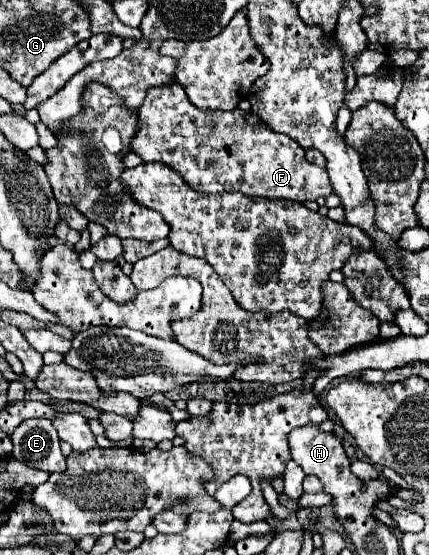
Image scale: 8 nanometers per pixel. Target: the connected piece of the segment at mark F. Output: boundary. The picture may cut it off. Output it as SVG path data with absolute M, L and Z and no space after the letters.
M170 83L162 87L150 87L146 91L144 103L140 105L140 127L136 137L132 139L132 151L140 155L146 163L160 161L184 175L186 183L200 193L224 193L224 191L240 191L250 197L264 199L290 199L296 203L304 203L308 199L328 197L332 193L332 185L328 181L328 173L322 167L314 167L304 157L304 149L290 137L272 131L258 115L252 111L232 109L232 111L202 111L196 109L180 83Z

